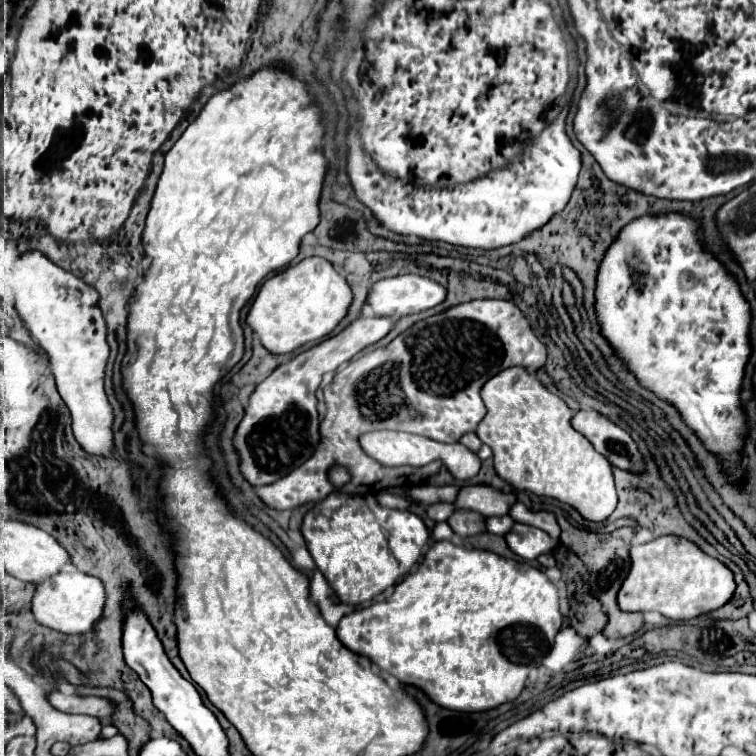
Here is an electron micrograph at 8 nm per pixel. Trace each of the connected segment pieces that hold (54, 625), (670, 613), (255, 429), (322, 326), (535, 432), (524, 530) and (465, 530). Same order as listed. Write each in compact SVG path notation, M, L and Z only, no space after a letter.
M64 571L36 585L32 613L36 621L48 629L60 631L64 635L84 635L88 631L94 631L96 623L100 621L104 597L106 593L100 579L82 571Z
M666 535L636 545L630 549L630 557L632 567L618 593L622 611L658 611L668 619L688 621L726 605L736 589L732 571L684 537Z
M384 317L356 319L342 333L280 365L268 379L264 379L256 387L256 391L250 395L246 415L240 421L232 439L240 459L240 473L252 487L270 485L302 465L308 457L312 457L320 439L316 389L320 387L324 373L338 369L364 347L380 341L392 329L392 325L394 323Z
M306 257L268 277L248 309L246 323L270 353L290 353L308 341L328 335L346 315L352 291L346 279L322 257Z
M508 367L488 379L480 391L488 409L476 435L490 445L496 473L514 485L536 495L554 497L578 509L590 521L604 521L616 507L618 495L612 465L592 443L572 427L574 411L566 401L546 389L542 381L524 367Z
M516 523L512 527L512 531L506 535L506 543L516 555L520 555L528 561L532 561L538 555L548 553L556 547L556 541L552 541L552 537L548 537L548 533L544 533L542 529L536 529L536 527L522 525L522 523Z
M456 509L456 513L452 513L452 517L448 517L448 524L460 537L470 537L484 533L486 531L486 523L484 523L484 515L468 511L468 509Z

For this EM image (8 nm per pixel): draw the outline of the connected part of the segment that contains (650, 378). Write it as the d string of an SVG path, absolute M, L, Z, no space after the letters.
M670 213L662 217L640 217L626 225L600 263L596 313L604 337L626 361L636 379L678 407L686 425L696 431L708 451L720 455L734 479L744 477L740 449L748 431L740 411L740 385L752 353L748 343L750 305L742 297L734 277L724 271L720 261L704 251L698 223L690 217Z

